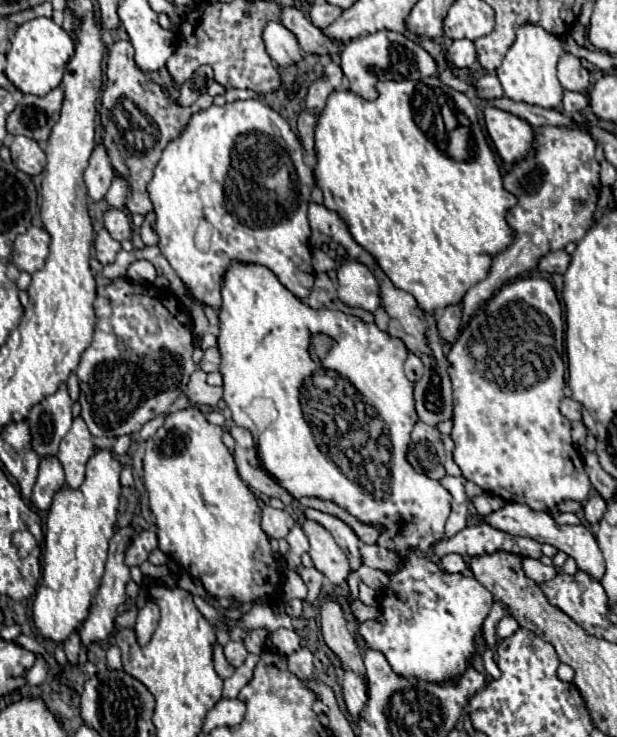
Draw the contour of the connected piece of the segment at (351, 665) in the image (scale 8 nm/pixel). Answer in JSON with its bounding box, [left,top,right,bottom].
[321,596,365,678]

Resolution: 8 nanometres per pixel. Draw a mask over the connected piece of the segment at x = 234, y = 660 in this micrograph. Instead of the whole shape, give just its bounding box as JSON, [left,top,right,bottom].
[225,640,249,668]

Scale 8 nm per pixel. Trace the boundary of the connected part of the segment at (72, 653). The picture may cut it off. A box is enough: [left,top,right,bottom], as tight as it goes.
[63,632,81,666]

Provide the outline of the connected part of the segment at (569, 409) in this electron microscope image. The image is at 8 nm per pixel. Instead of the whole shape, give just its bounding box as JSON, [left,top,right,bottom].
[561,398,581,420]

